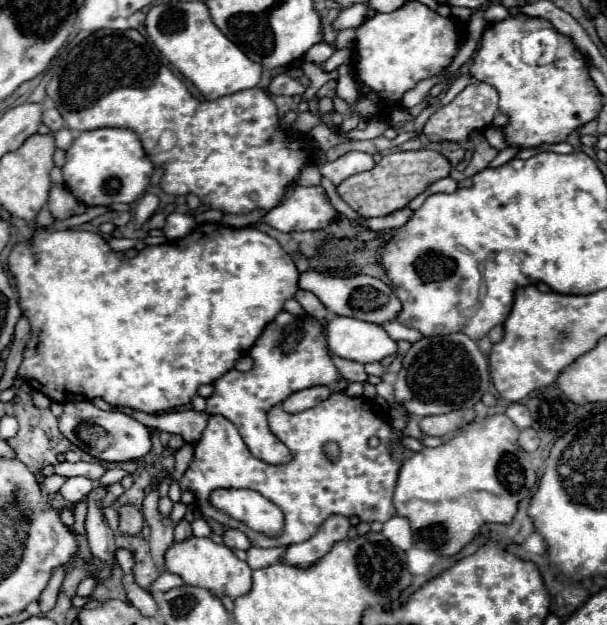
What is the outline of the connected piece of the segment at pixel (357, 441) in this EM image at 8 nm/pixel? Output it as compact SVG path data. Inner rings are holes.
M331 393L331 397L323 403L319 403L317 407L311 407L307 411L301 413L285 413L279 405L271 407L267 411L267 419L275 419L277 425L277 435L289 435L289 439L301 439L301 449L297 449L297 453L293 453L289 463L283 465L269 465L257 457L251 455L251 451L247 449L247 445L243 443L243 439L239 437L237 427L225 419L223 415L211 415L209 423L201 435L201 439L194 444L194 458L190 467L184 473L181 479L181 489L189 489L195 493L199 509L203 515L217 519L219 511L213 509L213 505L209 503L209 495L213 489L219 487L233 487L233 489L253 489L257 493L261 493L263 497L267 497L269 501L273 501L281 511L283 517L287 519L287 527L283 527L283 533L277 537L257 537L257 533L253 529L247 529L245 535L249 537L251 545L255 547L277 547L277 545L293 545L293 543L301 543L307 541L311 535L315 535L315 531L319 529L319 525L323 523L323 519L341 513L341 515L357 515L361 521L379 521L385 523L387 519L391 519L391 515L395 515L395 507L393 507L393 489L395 489L395 481L397 481L397 473L401 463L393 461L389 445L393 441L399 441L393 431L391 425L385 417L379 419L379 415L373 409L373 403L369 399L365 399L365 403L361 401L361 397L353 399L347 397L345 393ZM369 437L379 437L379 447L369 447ZM335 441L341 447L341 455L337 461L329 461L323 453L323 445Z

